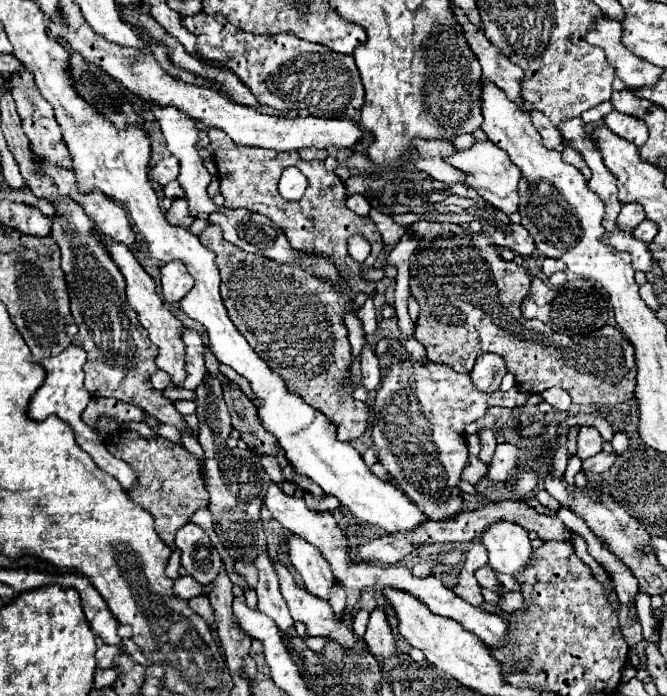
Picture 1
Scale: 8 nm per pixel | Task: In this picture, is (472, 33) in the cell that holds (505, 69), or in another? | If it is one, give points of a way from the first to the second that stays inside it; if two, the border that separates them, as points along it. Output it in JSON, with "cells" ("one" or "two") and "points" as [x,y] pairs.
{"cells":"one","points":[[498,72]]}

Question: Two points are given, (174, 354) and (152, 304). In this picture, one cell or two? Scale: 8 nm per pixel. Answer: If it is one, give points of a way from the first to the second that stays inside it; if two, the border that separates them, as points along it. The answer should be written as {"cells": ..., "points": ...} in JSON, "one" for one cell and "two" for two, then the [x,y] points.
{"cells":"one","points":[[173,354]]}

